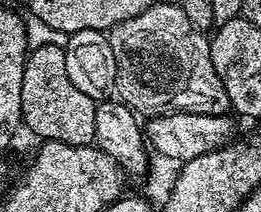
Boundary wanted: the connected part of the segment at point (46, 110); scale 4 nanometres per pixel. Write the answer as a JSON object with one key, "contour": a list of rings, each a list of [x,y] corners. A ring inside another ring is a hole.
{"contour":[[[60,46],[30,48],[24,66],[24,82],[20,86],[21,123],[27,124],[39,141],[55,140],[72,146],[93,145],[96,134],[95,100],[76,90],[68,78],[65,50]]]}

